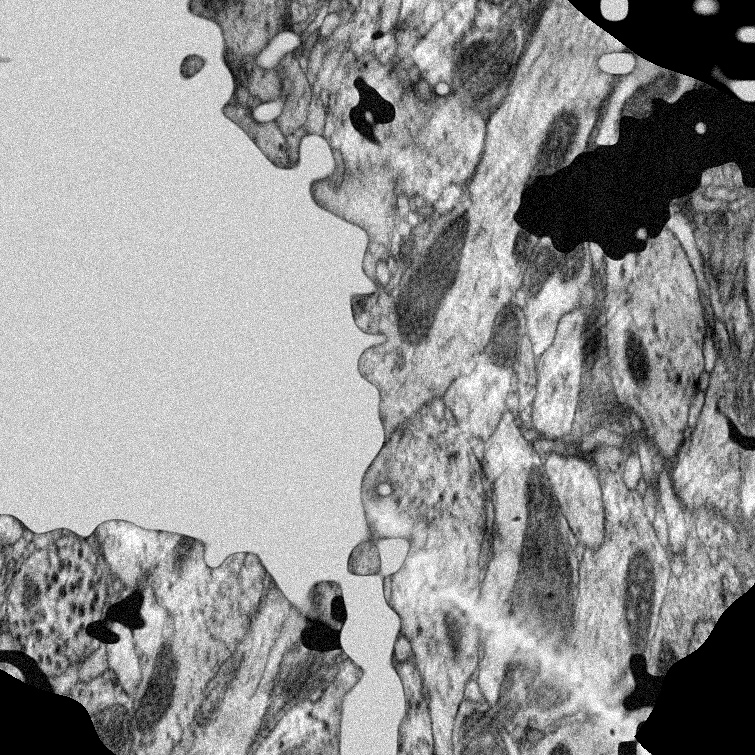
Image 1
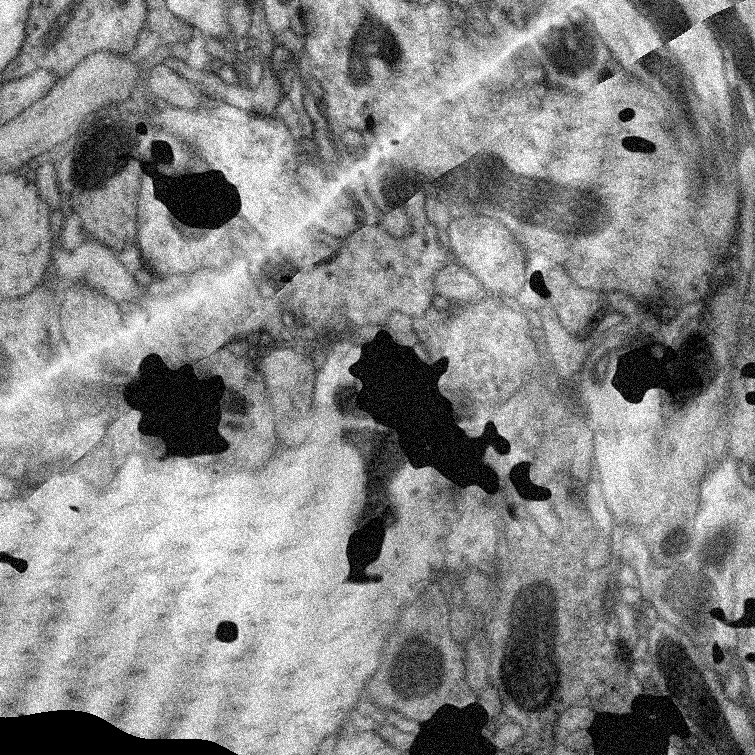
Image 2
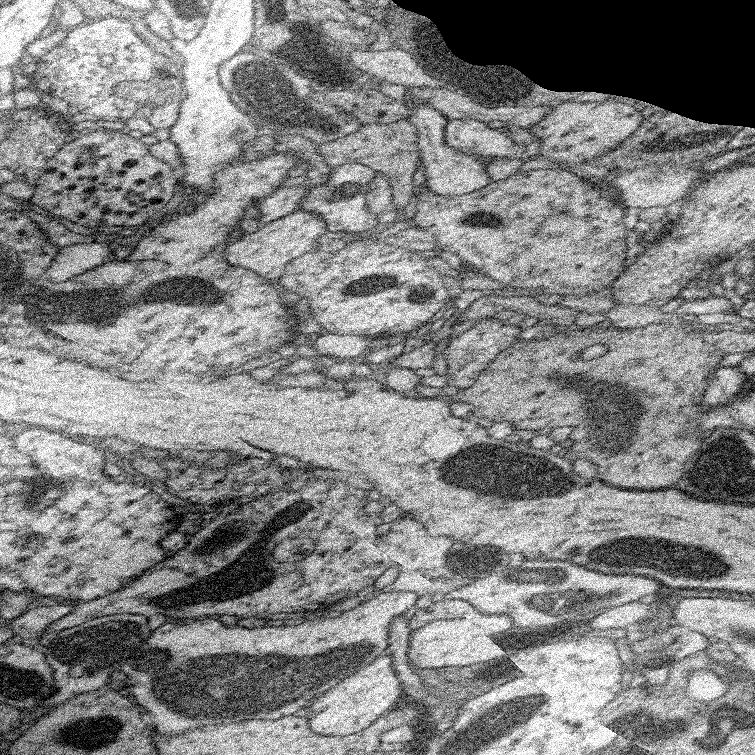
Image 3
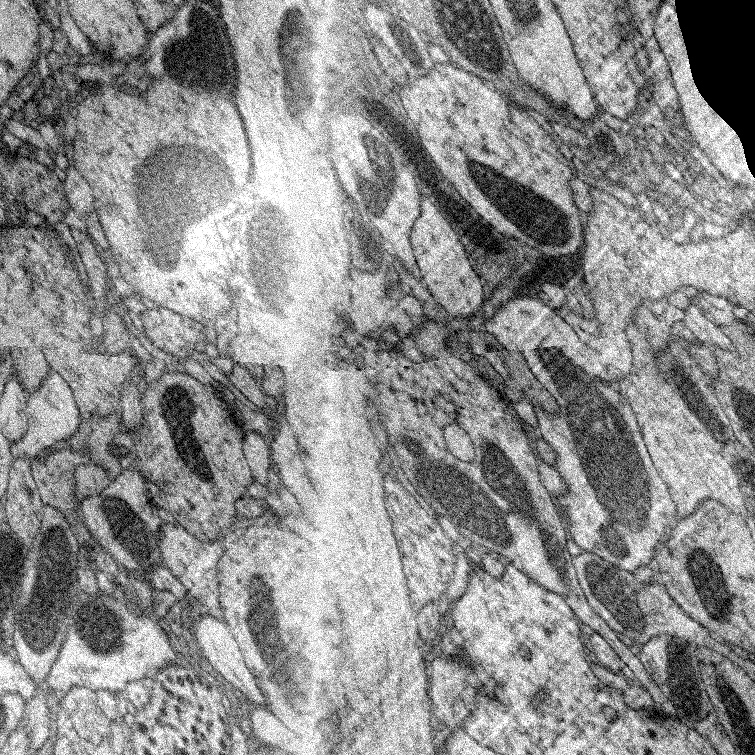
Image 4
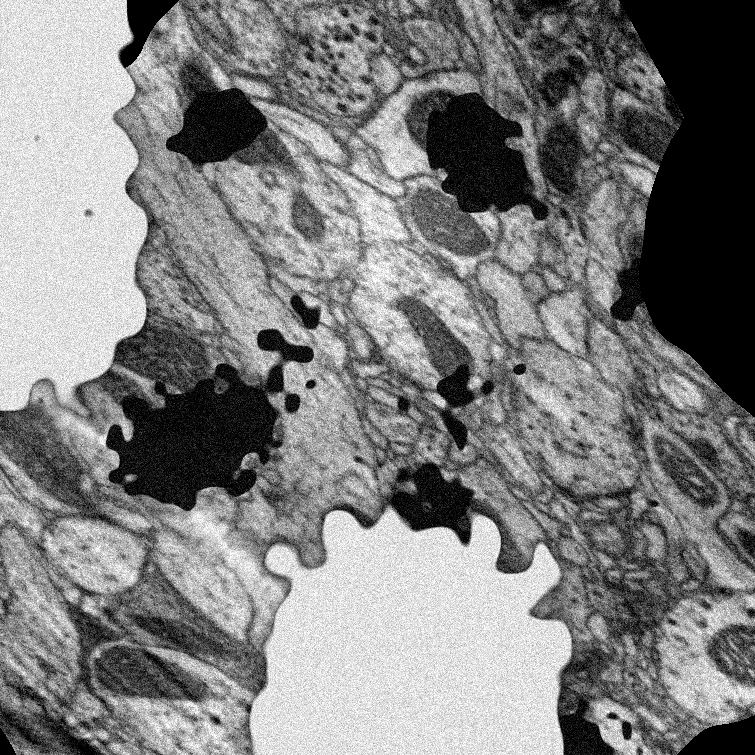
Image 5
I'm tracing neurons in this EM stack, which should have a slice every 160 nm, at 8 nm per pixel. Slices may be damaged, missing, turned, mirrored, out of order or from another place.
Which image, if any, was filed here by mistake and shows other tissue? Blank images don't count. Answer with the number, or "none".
2

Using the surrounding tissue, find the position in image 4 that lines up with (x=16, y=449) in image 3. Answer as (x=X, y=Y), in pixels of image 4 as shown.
(x=472, y=743)

